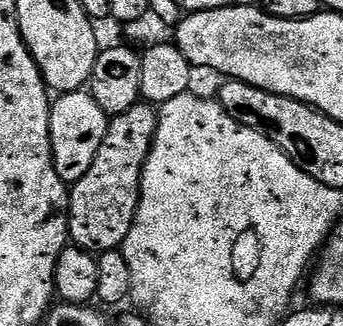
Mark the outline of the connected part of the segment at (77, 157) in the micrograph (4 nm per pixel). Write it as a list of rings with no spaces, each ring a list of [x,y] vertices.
[[[91,92],[61,93],[52,101],[50,115],[50,139],[52,140],[52,158],[54,167],[60,178],[66,183],[74,183],[90,171],[90,163],[94,163],[94,155],[98,155],[98,147],[102,147],[102,139],[106,139],[109,114],[98,107]]]

